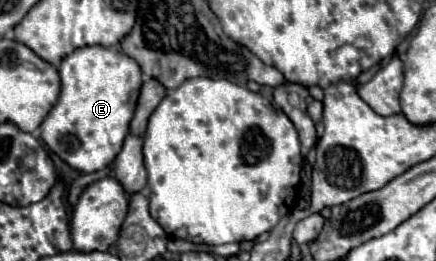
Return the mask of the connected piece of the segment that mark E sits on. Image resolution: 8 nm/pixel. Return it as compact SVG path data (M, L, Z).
M84 46L68 54L58 72L62 90L56 106L40 124L40 138L72 168L80 172L98 172L110 166L122 150L138 102L142 70L130 56L116 48Z

